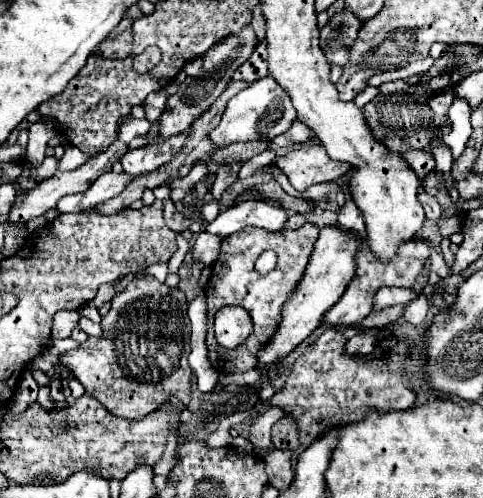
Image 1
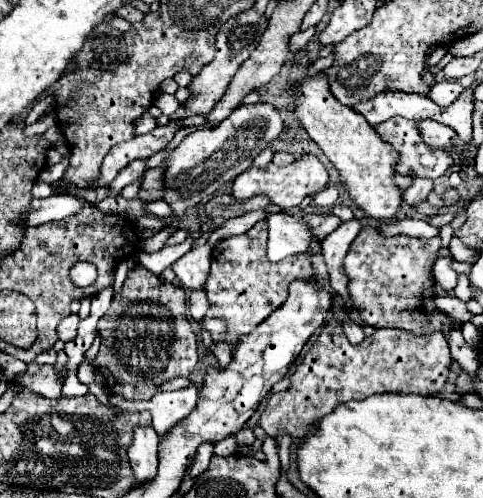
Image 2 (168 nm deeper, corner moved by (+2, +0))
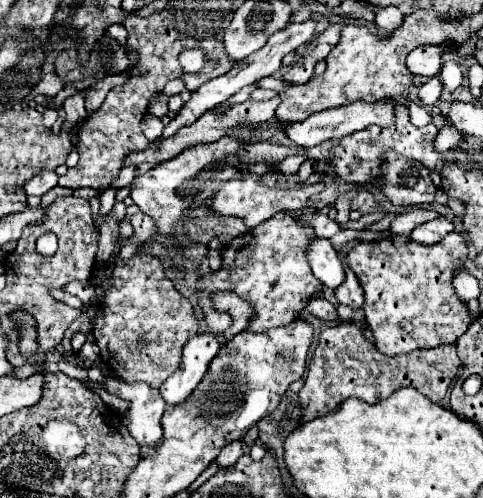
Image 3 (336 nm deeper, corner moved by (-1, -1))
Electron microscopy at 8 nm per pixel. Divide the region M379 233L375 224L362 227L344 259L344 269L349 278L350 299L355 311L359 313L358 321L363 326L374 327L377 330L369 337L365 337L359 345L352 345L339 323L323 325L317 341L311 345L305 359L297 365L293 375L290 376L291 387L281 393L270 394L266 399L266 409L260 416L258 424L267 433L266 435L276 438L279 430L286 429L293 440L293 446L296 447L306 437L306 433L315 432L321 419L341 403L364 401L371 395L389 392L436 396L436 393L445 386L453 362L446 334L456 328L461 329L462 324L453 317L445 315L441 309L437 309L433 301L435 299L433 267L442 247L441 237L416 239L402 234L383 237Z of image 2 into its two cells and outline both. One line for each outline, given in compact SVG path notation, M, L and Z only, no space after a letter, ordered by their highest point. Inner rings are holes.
M375 224L362 227L344 259L350 299L359 313L359 323L375 329L408 331L415 336L430 332L447 334L456 328L461 329L460 321L445 315L433 301L433 267L442 247L441 237L416 239L402 234L383 237L379 233Z
M327 323L320 328L320 331L317 341L311 345L305 359L297 365L293 375L290 376L291 387L281 393L270 394L266 399L266 409L259 419L258 425L264 429L266 435L272 438L276 438L279 430L286 429L293 440L294 447L302 442L306 433L315 432L321 419L341 403L353 400L364 401L371 395L389 394L389 392L436 396L447 382L453 358L451 358L446 334L430 332L427 335L415 336L408 331L384 328L377 329L375 333L365 337L359 345L352 345L339 323L331 323L331 325Z

